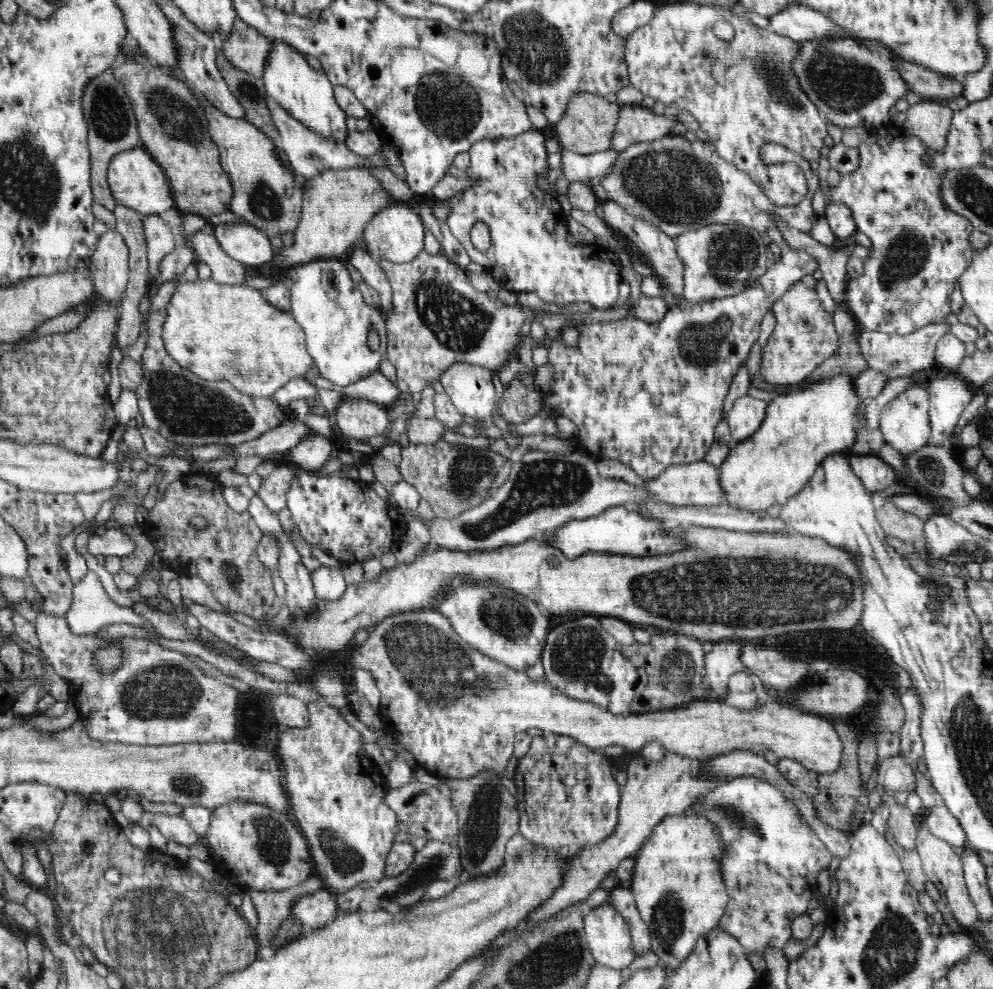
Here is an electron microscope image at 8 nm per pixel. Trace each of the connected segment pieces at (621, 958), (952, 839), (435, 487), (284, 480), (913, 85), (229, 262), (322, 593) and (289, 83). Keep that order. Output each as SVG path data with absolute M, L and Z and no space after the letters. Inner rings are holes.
M608 901L594 910L585 910L583 923L596 963L621 972L634 960L631 928Z
M939 803L925 812L924 821L930 827L930 832L945 840L951 846L967 845L966 833L960 821L948 810L945 804Z
M444 439L434 444L402 442L401 456L399 471L403 480L416 487L436 517L446 520L452 520L490 498L495 490L492 482L496 474L504 464L510 462L488 447L456 447Z
M289 464L277 466L262 479L257 496L272 512L278 513L287 506L286 493L292 479L293 474Z
M903 57L894 58L894 65L900 77L906 81L908 90L933 100L942 100L961 96L963 83L953 77L946 77L922 65L906 61Z
M202 232L191 234L191 249L196 260L208 264L215 282L226 285L245 285L248 278L246 265L227 256L214 235Z
M320 565L311 572L313 589L317 602L325 605L328 601L335 601L345 593L347 584L344 581L343 568Z
M272 41L262 79L267 96L276 99L292 118L300 121L310 131L324 135L325 138L346 142L346 135L349 133L346 128L347 116L335 99L334 85L325 72L312 68L298 49L282 41Z

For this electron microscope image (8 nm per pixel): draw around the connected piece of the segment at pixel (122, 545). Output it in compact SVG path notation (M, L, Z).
M107 528L101 536L91 535L87 542L88 552L94 556L123 557L132 554L135 544L130 535L123 528Z

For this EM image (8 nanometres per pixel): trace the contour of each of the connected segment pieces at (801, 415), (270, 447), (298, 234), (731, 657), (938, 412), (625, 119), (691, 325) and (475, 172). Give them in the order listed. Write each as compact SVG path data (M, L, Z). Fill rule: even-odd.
M858 372L823 376L820 383L812 383L806 389L776 397L767 406L760 428L752 436L733 443L728 456L718 466L719 483L726 504L752 513L766 511L774 504L781 506L803 489L824 457L832 453L851 453L856 440L856 430L863 427L864 420L860 407L865 401L856 396L853 387L853 378L857 374Z
M284 420L280 426L272 428L272 430L267 433L261 434L258 438L248 442L242 442L242 444L232 444L235 450L235 458L246 456L258 455L261 457L266 456L266 454L272 454L272 452L284 452L284 450L294 448L301 440L310 433L316 433L310 431L310 428L302 423L301 421L294 420Z
M353 167L350 169L326 170L320 175L308 181L308 188L303 190L302 216L300 216L300 226L296 227L294 233L294 243L291 246L283 246L279 251L273 250L270 264L274 264L275 272L288 270L300 264L320 260L337 260L344 254L350 246L355 246L362 239L362 232L368 222L380 212L381 209L397 203L392 196L382 187L382 183L376 180L370 168Z
M745 640L715 642L712 651L705 654L705 677L707 689L725 698L729 694L729 678L738 672L749 672L742 662L742 648Z
M955 373L928 383L931 444L949 445L960 414L977 391Z
M623 105L620 109L611 150L620 153L637 143L665 138L674 126L674 117L657 115L642 105Z
M788 249L781 255L780 261L772 262L766 274L762 274L754 286L750 286L748 290L740 292L736 296L714 299L713 301L704 301L701 303L692 303L684 298L676 298L678 303L668 308L665 317L655 323L644 322L636 317L624 317L621 320L611 322L597 322L594 324L585 324L578 326L579 330L578 342L575 346L564 343L561 338L546 342L548 353L548 364L554 370L554 379L550 392L556 394L548 394L542 396L544 406L554 415L554 417L564 417L571 420L578 428L578 437L575 439L578 450L588 455L593 461L600 458L616 458L622 464L626 464L636 472L642 480L649 481L655 479L659 474L670 465L688 465L692 462L704 461L704 456L710 446L714 444L714 430L718 424L724 420L723 418L723 401L727 395L730 383L734 380L734 376L738 369L748 358L752 346L758 338L760 330L760 322L764 318L764 314L773 308L773 304L802 277L812 275L818 268L819 262L802 250Z
M532 129L518 134L516 137L496 140L479 141L473 144L470 154L470 167L466 171L466 179L475 182L472 188L455 194L446 202L450 207L450 214L446 220L451 233L461 242L472 262L481 264L487 270L487 276L501 289L514 292L531 292L546 302L554 302L564 306L575 302L579 307L592 307L606 310L619 306L623 300L621 288L620 259L616 252L609 252L596 245L580 244L571 246L566 241L568 231L567 216L562 213L555 195L543 192L538 187L536 178L548 177L547 159L549 157L545 148L547 136L543 130ZM477 221L486 223L490 232L490 247L484 253L478 251L470 242L470 229Z

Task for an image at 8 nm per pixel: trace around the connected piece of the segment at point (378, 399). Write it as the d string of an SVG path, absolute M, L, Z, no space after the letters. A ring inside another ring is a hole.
M378 370L378 372L370 374L370 376L366 376L366 378L360 378L356 382L343 387L341 398L342 400L348 400L348 398L364 398L384 406L394 403L396 398L408 400L411 398L411 395L400 390L398 386L394 386Z

